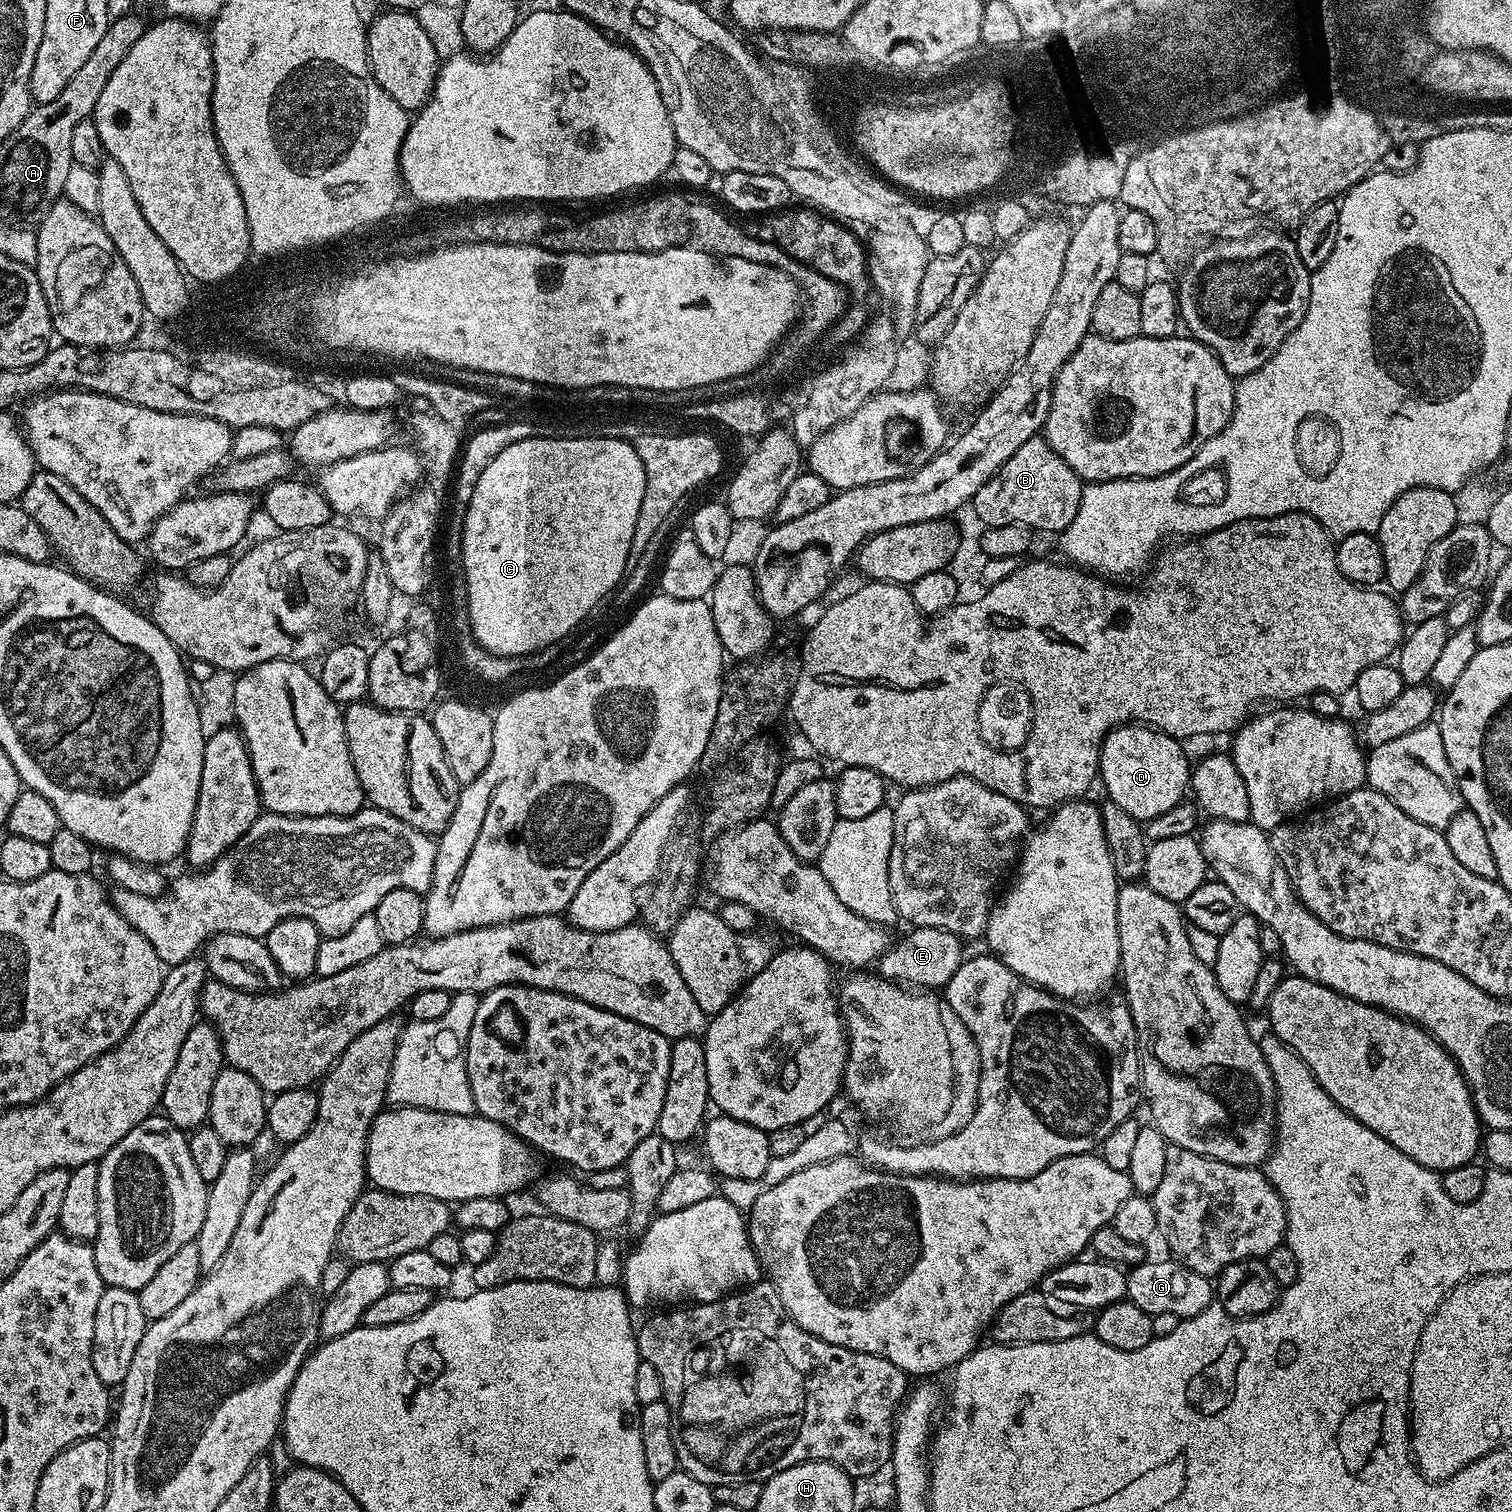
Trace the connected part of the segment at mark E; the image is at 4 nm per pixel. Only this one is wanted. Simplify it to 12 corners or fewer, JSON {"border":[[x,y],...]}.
{"border":[[912,928],[889,943],[879,975],[940,990],[966,951],[946,930]]}

